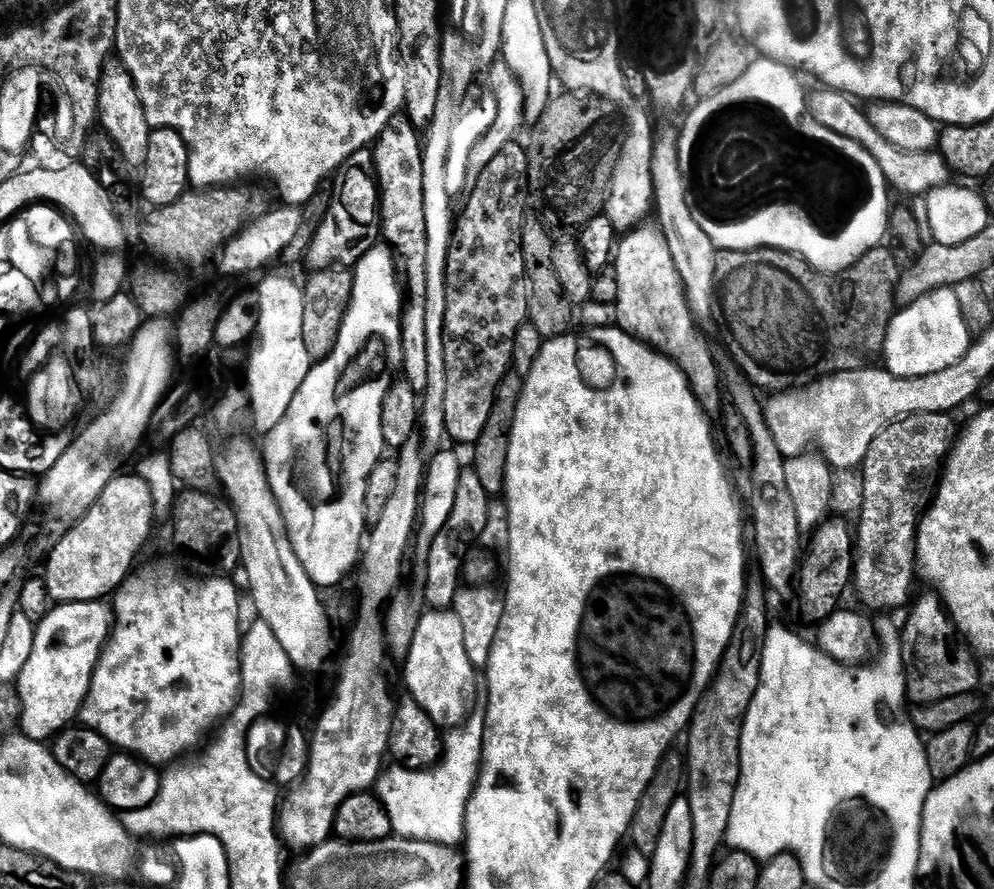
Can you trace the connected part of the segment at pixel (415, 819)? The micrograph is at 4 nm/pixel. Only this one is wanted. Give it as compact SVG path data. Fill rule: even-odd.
M456 728L449 738L447 735L446 759L433 770L389 767L378 780L377 795L387 806L397 829L408 839L434 841L452 847L459 845L463 836L465 839L468 811L480 774L482 754L475 749L475 736L468 734L464 738L462 731Z

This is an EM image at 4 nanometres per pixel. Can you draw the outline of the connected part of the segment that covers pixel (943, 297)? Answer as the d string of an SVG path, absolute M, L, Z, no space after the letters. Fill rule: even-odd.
M954 287L925 291L909 304L912 304L909 308L901 307L897 311L888 328L882 357L883 363L888 363L887 371L902 378L918 378L954 366L954 362L967 354L974 339L974 332L968 329L970 320L965 305L960 304Z

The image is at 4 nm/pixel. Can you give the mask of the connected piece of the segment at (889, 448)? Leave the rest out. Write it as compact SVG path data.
M919 412L917 416L905 416L889 428L884 428L882 434L878 434L863 462L864 509L860 512L860 520L858 519L854 592L855 595L860 595L860 600L866 607L876 611L873 613L892 614L895 613L895 608L909 607L908 599L911 598L912 591L916 588L916 578L918 579L917 536L933 503L942 469L950 453L957 447L956 418L946 412Z

